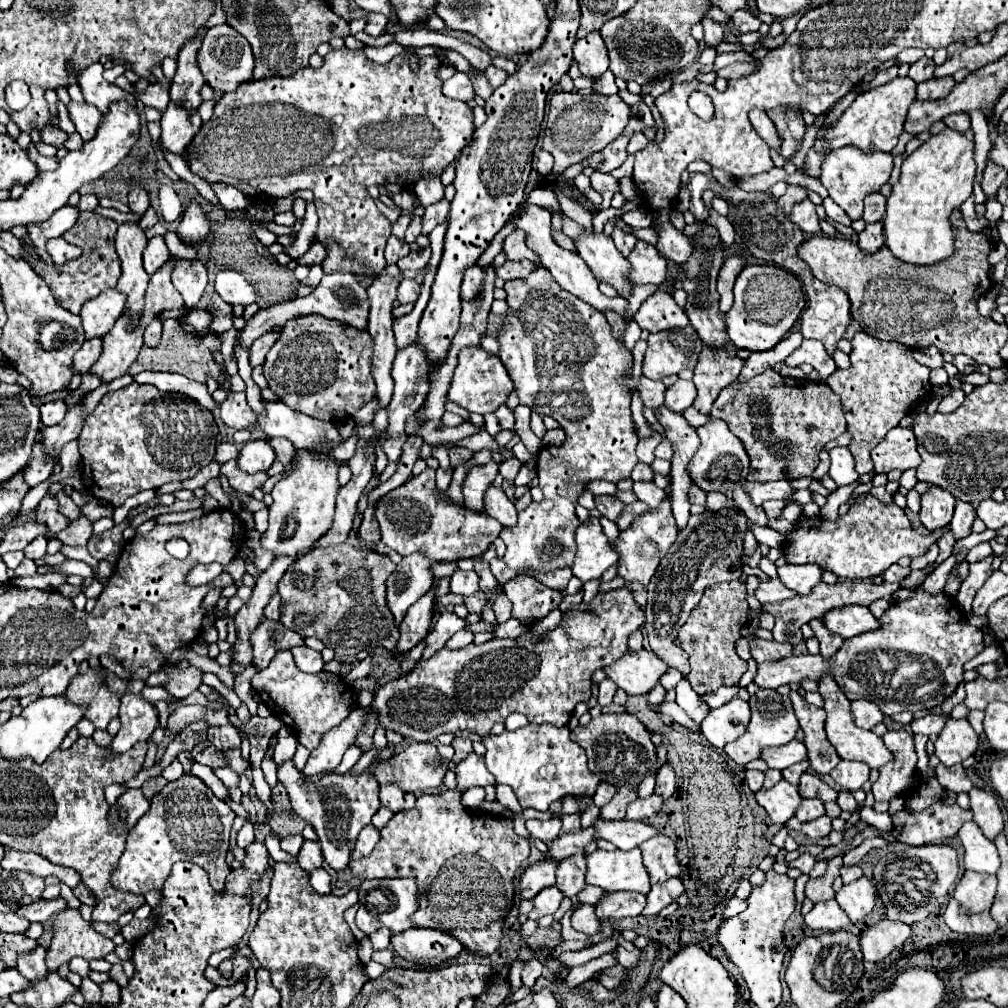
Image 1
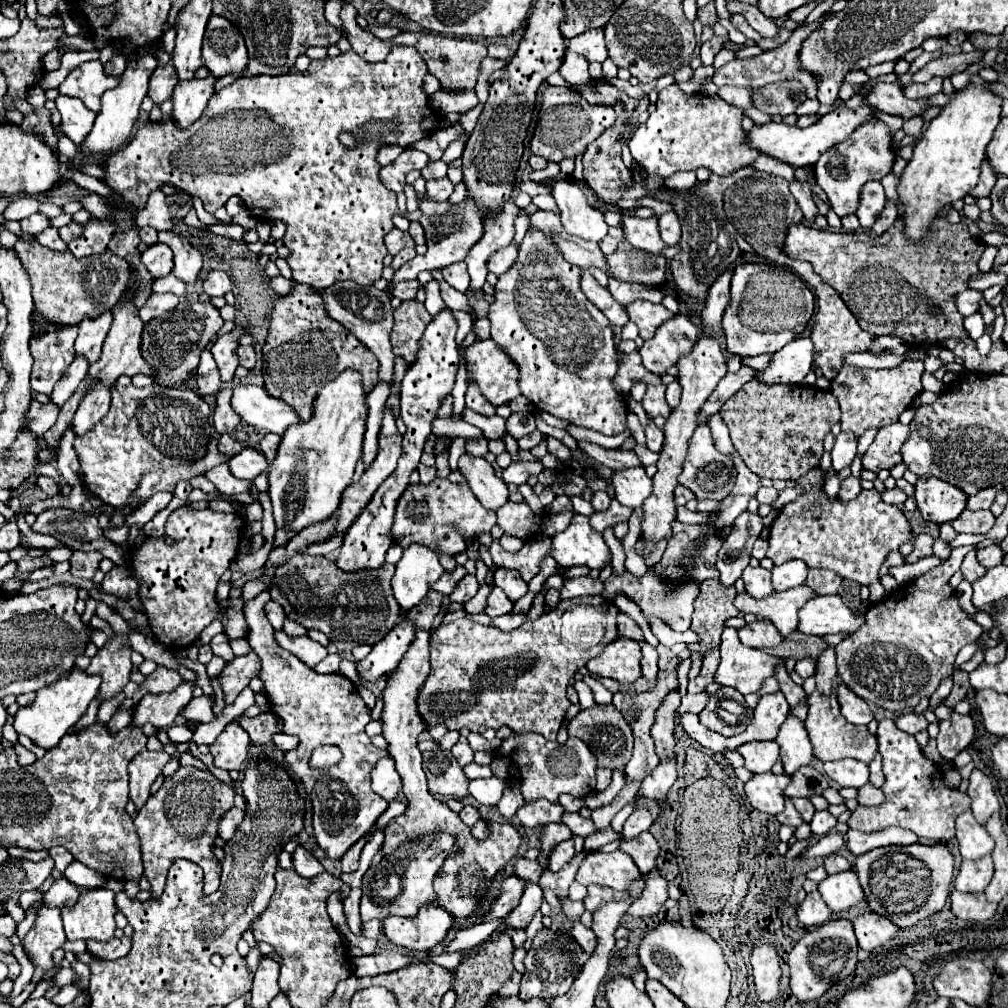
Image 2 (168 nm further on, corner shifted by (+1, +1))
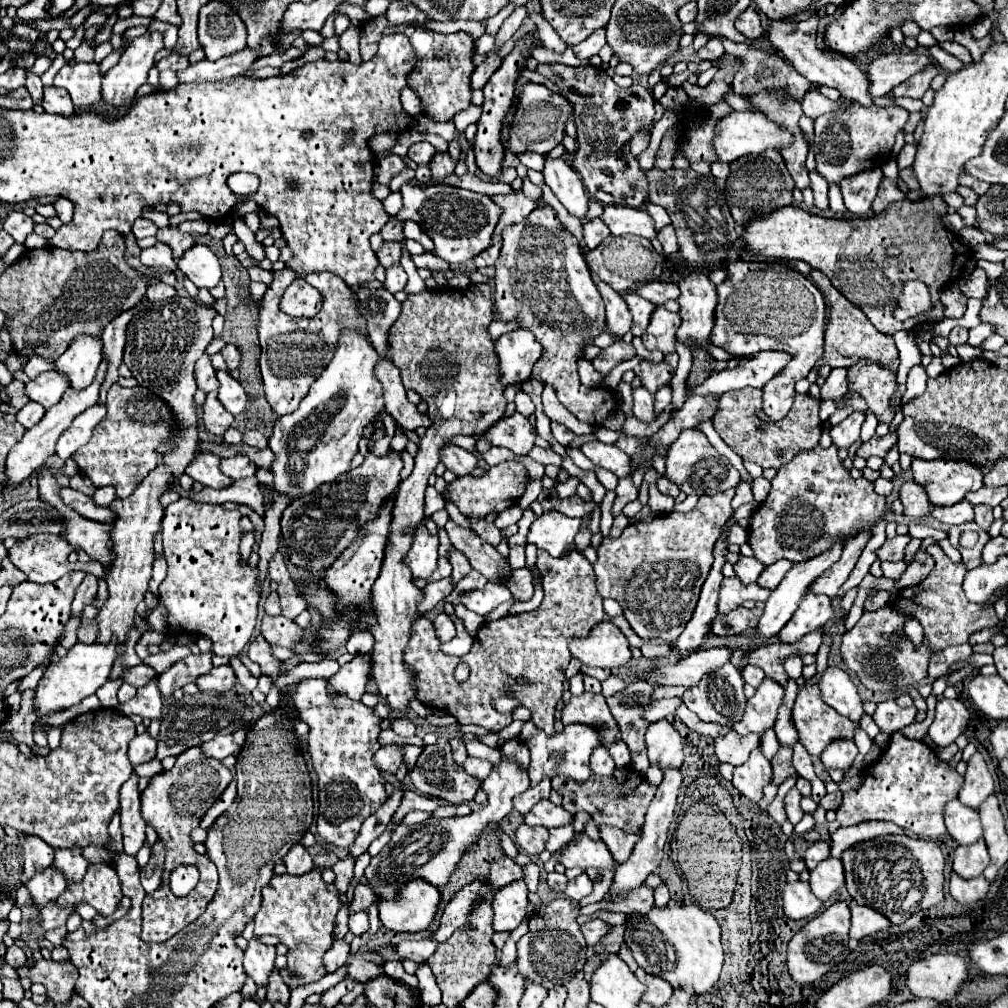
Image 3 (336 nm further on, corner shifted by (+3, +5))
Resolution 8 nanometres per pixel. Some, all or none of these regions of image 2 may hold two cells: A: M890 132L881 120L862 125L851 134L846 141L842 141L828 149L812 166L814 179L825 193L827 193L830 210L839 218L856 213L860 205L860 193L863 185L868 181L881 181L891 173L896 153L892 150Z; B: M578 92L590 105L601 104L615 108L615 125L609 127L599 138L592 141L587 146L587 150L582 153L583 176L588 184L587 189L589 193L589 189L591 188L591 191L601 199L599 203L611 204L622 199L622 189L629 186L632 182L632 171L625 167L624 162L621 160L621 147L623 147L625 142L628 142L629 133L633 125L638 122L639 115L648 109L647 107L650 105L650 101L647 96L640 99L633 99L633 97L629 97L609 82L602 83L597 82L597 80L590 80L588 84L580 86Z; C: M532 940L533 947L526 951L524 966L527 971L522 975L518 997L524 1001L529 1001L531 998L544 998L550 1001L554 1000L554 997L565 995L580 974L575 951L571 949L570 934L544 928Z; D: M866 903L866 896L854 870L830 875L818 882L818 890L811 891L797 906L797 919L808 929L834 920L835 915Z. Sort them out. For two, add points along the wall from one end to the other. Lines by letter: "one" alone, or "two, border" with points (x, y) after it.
A: one
B: one
C: one
D: two, border (818, 889), (826, 905), (835, 914)

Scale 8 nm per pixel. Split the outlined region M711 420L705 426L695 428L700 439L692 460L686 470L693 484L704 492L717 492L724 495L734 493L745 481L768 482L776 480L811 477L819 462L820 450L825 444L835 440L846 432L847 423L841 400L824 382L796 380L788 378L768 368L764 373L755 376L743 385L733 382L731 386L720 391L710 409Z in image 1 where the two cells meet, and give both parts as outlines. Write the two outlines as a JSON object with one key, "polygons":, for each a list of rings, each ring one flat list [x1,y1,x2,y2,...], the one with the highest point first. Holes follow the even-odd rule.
{"polygons":[[[773,368,766,369,764,373,744,382,743,385,737,381,724,388,715,398,709,416,724,420,731,434,742,442,749,459,749,472,746,478,749,482,790,481,804,476,811,477,819,464,820,450,824,449,825,444,847,431,841,400,832,389,829,389,828,384,813,382,806,378,804,380,788,378,778,374]],[[711,418,705,426,699,426,695,430,698,433,700,445,697,446,696,453,686,468,689,478,704,492,733,494,736,487,740,488,746,481,749,472,749,459,742,442,731,434,724,420]]]}

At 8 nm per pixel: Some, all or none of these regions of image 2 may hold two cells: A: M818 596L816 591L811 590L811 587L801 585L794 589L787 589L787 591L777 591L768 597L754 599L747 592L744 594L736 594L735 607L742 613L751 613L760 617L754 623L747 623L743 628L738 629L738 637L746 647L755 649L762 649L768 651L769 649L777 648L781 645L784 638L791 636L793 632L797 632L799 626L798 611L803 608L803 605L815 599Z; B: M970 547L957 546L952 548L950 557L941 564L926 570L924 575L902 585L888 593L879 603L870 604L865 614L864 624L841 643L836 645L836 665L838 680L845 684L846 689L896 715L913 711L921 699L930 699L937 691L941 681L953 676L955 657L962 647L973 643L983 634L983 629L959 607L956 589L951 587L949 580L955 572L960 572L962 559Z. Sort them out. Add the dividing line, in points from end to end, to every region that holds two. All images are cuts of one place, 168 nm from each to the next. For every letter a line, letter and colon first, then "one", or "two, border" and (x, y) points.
A: two, border (760, 619), (767, 619), (784, 637)
B: one

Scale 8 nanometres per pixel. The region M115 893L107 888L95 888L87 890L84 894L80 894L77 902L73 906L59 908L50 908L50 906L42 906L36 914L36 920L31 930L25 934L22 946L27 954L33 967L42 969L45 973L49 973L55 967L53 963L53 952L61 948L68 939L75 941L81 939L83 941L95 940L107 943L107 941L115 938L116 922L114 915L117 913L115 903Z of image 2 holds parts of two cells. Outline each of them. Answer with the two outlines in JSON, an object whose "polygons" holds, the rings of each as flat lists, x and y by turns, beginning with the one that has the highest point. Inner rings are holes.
{"polygons":[[[95,888,80,894,73,906,62,907,60,910,64,933,69,941,81,939,83,941,95,940,107,943,115,938,116,922,114,915,117,913,115,893,107,888]],[[42,906,22,946,33,967,49,973,55,967,53,952,67,941,59,908]]]}

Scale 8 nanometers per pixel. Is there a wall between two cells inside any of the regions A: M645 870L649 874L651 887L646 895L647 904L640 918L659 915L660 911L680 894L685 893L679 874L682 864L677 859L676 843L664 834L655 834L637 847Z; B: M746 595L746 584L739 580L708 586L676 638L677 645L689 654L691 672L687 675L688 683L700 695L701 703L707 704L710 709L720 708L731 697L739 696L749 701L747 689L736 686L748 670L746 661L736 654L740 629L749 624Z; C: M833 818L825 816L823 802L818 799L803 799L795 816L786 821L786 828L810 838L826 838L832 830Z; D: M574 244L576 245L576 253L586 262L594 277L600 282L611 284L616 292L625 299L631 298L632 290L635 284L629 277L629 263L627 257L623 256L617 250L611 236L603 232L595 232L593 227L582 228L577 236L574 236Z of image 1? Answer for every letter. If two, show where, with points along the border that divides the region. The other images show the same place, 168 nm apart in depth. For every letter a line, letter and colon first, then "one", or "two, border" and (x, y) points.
A: two, border (678, 877), (669, 877), (664, 881), (651, 884)
B: two, border (735, 685), (720, 686), (713, 691), (700, 695)
C: two, border (824, 815), (808, 821), (799, 821), (794, 817)
D: one

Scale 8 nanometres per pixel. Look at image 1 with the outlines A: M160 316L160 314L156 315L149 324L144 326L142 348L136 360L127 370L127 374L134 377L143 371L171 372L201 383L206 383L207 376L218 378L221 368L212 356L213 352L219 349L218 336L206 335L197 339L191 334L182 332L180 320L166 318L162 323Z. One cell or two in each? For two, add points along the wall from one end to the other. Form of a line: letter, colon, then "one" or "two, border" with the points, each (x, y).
A: two, border (163, 323), (159, 342), (153, 346), (145, 342), (143, 343)

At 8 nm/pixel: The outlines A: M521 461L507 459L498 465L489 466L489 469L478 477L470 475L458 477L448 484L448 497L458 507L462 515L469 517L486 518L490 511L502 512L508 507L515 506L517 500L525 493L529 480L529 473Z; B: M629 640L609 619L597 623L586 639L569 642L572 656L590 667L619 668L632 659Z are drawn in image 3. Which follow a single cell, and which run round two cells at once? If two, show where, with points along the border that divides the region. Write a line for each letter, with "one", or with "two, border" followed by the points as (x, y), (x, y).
A: one
B: one

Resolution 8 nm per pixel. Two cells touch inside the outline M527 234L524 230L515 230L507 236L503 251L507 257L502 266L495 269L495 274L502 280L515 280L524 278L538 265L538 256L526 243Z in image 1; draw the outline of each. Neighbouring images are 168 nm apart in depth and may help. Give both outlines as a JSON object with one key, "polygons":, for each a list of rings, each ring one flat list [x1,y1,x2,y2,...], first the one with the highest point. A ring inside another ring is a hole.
{"polygons":[[[519,229,515,230,510,236,507,236,503,246,507,259,528,259,531,262,538,263,539,258,536,252,528,247,526,238,527,234,524,233,524,230]],[[506,259,502,266,495,269,495,274,502,280,515,280,516,278,524,278,530,274,538,263,531,262,528,259]]]}

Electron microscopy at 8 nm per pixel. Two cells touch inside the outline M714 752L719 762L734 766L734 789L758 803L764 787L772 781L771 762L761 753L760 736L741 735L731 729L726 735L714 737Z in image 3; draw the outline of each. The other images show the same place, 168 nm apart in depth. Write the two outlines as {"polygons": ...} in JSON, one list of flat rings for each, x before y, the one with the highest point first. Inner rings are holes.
{"polygons":[[[731,729,726,735,714,737,714,752,719,762,738,766,747,761,754,749,760,749,760,736,756,733,741,735]],[[754,749,745,763,734,766,732,782,738,793,750,801,758,803,764,787,771,784,772,770,770,759,760,749]]]}

